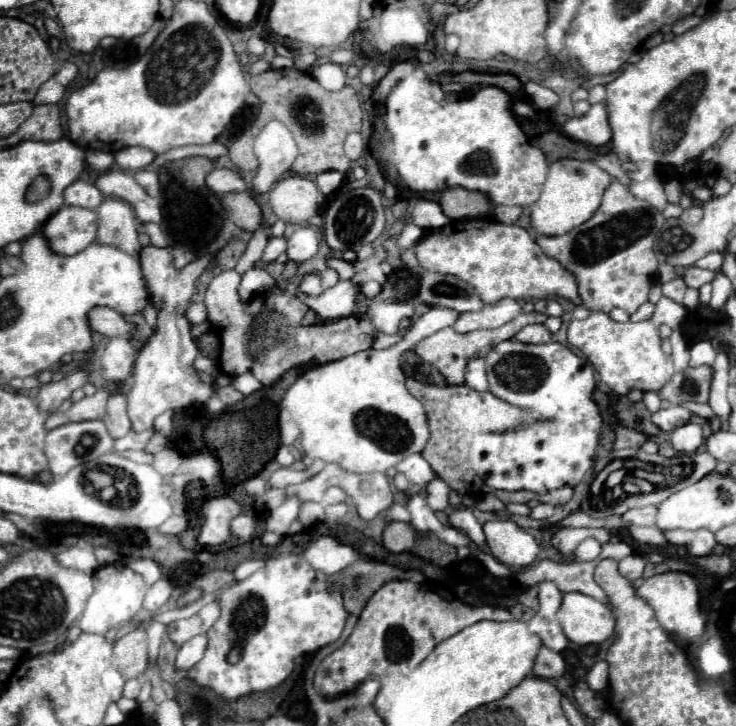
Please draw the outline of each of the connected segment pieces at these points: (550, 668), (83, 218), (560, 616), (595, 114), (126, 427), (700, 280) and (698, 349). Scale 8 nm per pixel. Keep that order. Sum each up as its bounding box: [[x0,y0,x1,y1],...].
[[533,646,565,678],[43,206,97,256],[555,592,615,646],[563,104,611,146],[103,392,131,438],[683,266,715,288],[689,340,715,366]]

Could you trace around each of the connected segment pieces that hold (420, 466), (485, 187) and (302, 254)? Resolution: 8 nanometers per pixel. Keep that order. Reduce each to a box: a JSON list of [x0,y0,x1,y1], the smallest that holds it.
[[397,454,437,486],[393,86,547,208],[287,226,321,264]]

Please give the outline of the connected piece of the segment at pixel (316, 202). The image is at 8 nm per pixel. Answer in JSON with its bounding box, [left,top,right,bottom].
[271,176,325,224]

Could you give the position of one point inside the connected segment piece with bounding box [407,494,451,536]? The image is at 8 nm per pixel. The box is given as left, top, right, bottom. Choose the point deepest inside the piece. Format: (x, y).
(423, 519)

